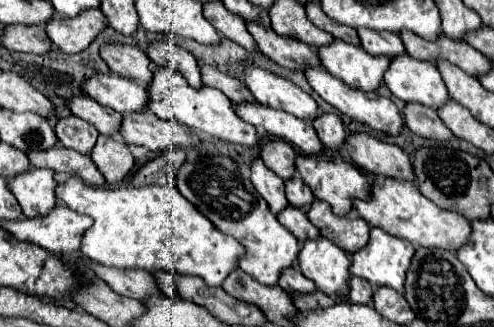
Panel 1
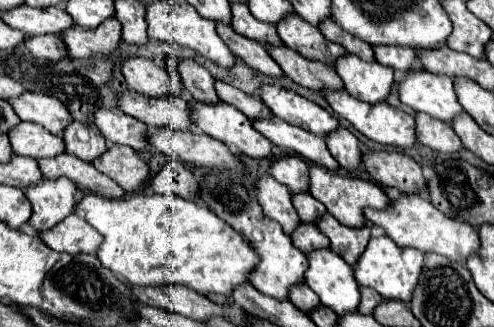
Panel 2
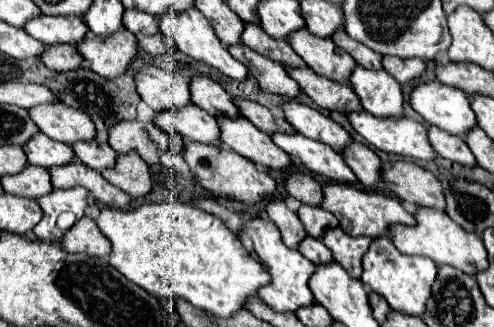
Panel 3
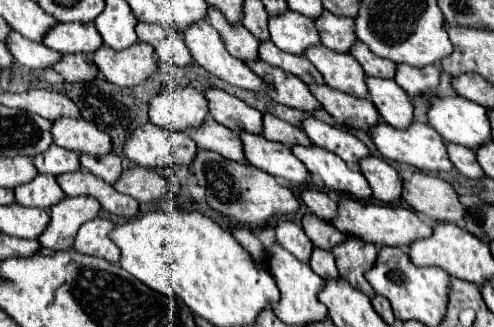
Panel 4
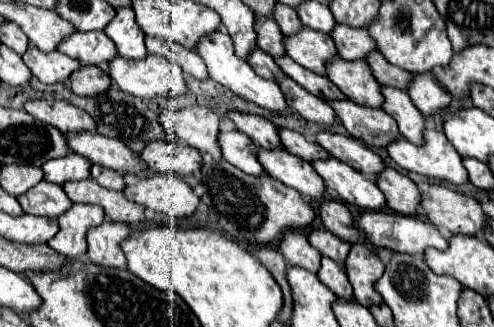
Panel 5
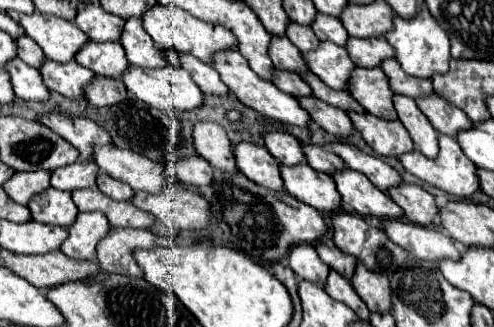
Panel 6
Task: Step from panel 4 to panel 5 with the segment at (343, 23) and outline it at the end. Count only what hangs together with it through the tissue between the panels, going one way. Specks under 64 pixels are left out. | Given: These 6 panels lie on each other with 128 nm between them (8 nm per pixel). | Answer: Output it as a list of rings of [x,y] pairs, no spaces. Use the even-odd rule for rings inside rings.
[[[336,24],[336,32],[332,32],[336,42],[336,50],[344,60],[366,60],[368,52],[378,50],[376,42],[368,36],[364,28],[348,28],[344,24]]]

